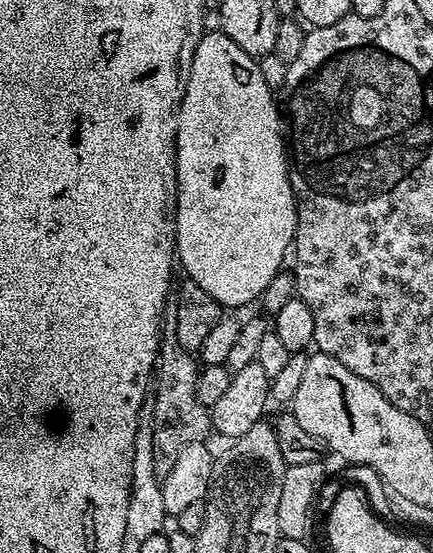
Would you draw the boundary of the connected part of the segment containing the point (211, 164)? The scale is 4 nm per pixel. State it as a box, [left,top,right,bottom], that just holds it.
[174,30,298,310]

